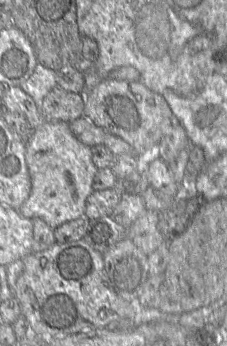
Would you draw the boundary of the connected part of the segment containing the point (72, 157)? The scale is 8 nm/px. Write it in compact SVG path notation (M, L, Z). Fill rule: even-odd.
M45 121L34 129L26 144L25 159L31 179L31 192L19 208L22 216L40 218L53 229L85 216L86 201L94 191L93 181L98 168L92 161L91 147L74 136L69 123Z

